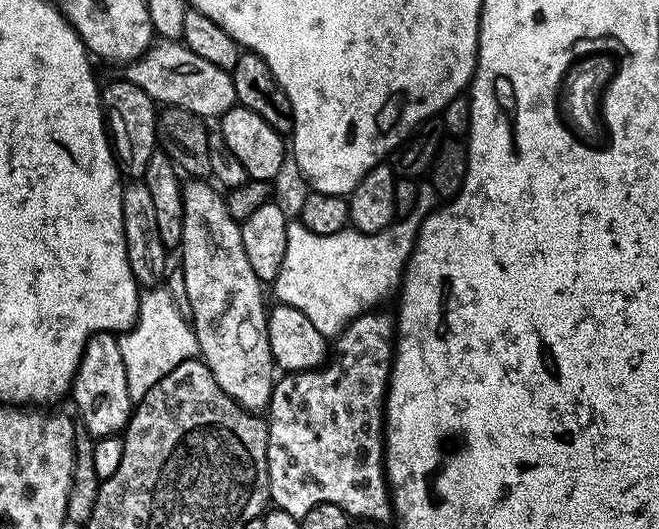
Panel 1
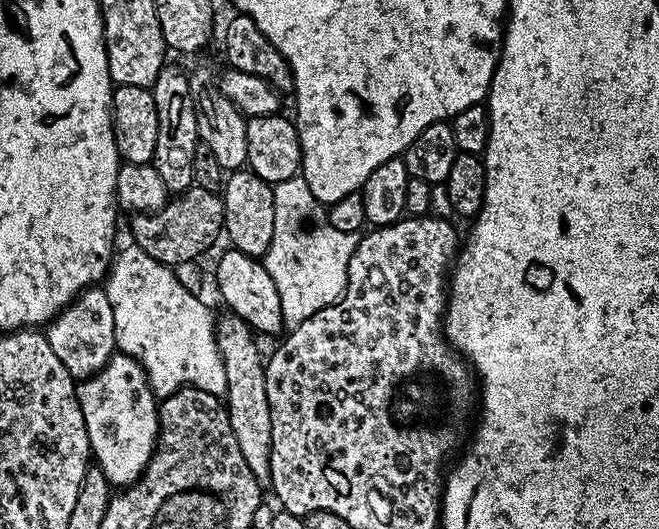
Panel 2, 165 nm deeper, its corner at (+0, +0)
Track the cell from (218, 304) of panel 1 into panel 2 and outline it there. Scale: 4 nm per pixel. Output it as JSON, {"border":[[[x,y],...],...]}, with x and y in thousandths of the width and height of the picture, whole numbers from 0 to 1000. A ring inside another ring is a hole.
{"border":[[[340,594],[328,605],[328,664],[343,692],[343,769],[349,790],[349,813],[355,813],[355,828],[361,836],[361,851],[367,851],[367,866],[373,881],[379,881],[379,896],[398,919],[411,917],[410,851],[413,849],[413,792],[410,790],[410,760],[404,752],[404,715],[401,713],[402,675],[395,675],[395,658],[388,652],[390,637],[384,622],[367,601]]]}

